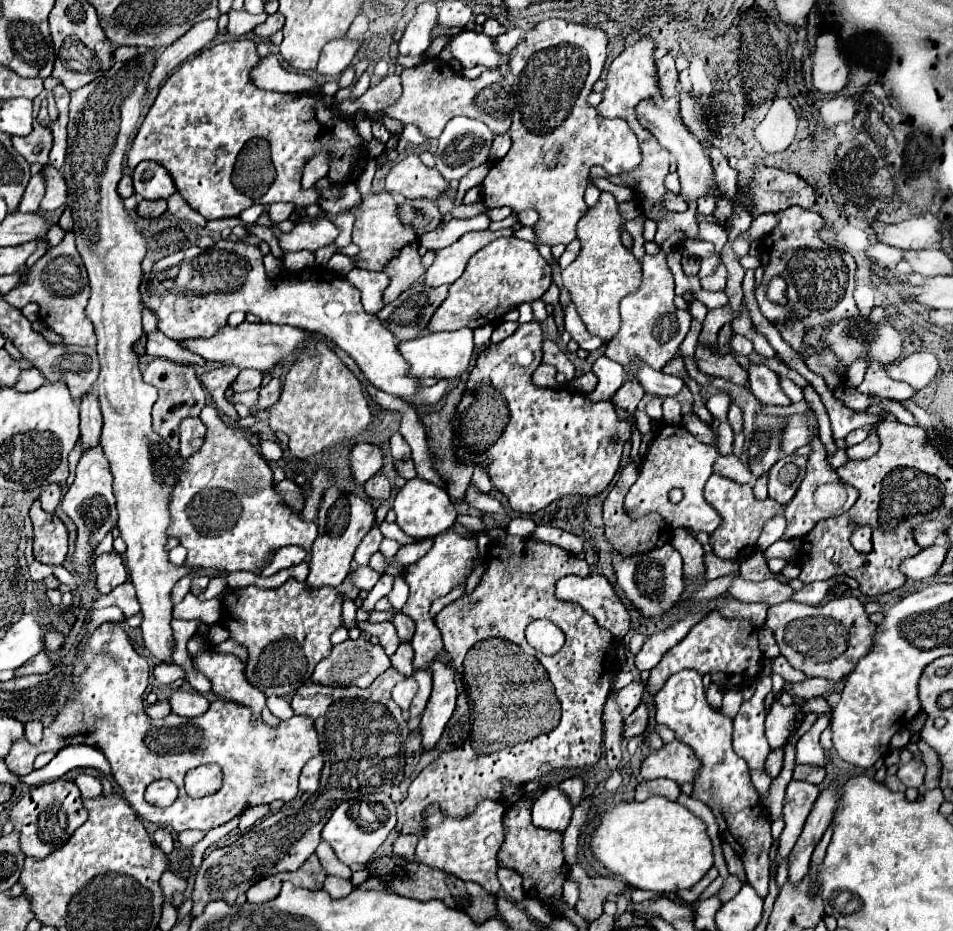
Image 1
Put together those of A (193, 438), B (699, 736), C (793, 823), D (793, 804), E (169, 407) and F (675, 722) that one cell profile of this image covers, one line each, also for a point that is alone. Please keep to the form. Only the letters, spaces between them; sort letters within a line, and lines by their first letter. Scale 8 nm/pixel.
A
B F
C D
E

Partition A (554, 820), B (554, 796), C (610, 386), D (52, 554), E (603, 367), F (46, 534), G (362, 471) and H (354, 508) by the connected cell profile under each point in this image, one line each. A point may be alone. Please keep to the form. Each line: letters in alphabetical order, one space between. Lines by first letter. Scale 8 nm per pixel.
A B
C E
D F
G
H

